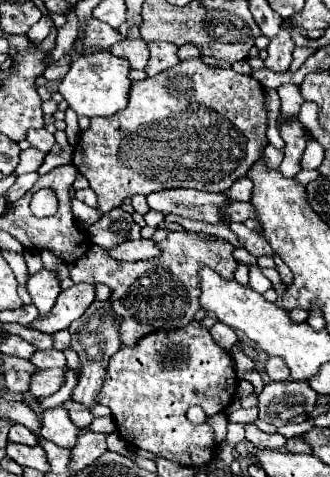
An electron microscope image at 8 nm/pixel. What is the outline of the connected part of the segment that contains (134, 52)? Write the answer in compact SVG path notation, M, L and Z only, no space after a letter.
M127 40L127 42L113 44L109 48L109 52L113 56L127 58L131 62L131 68L145 68L147 60L149 60L149 50L147 50L143 40Z

